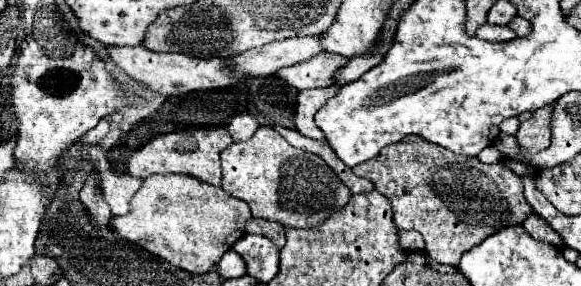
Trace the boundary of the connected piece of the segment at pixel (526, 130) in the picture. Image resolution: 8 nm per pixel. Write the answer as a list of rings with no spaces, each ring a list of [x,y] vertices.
[[[553,104],[543,106],[543,108],[533,112],[533,118],[525,120],[519,126],[519,130],[515,134],[517,144],[519,144],[519,156],[511,156],[509,160],[521,162],[525,166],[531,166],[529,162],[525,162],[525,158],[535,156],[537,152],[541,152],[541,150],[545,150],[549,146],[549,138],[551,138],[551,130],[549,130],[551,110],[553,110]]]

